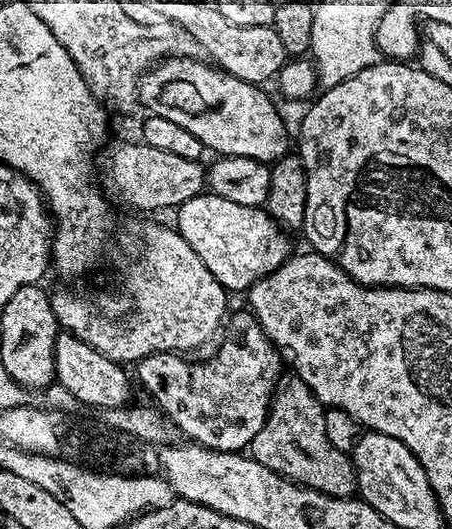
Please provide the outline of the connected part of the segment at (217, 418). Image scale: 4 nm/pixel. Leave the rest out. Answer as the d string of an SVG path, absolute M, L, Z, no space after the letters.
M244 312L237 313L234 317L232 314L228 318L227 328L223 333L225 342L218 347L217 354L207 358L206 361L189 361L193 359L179 353L156 353L147 355L135 365L136 384L138 381L149 392L148 400L169 418L180 434L182 432L187 436L184 438L190 439L196 445L202 445L204 449L224 453L240 453L248 450L255 435L263 431L269 408L273 406L273 394L277 392L279 382L282 380L281 354L261 330L261 325L252 312Z

